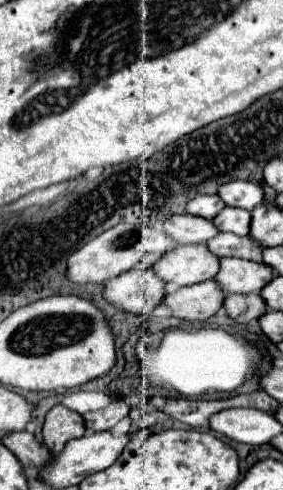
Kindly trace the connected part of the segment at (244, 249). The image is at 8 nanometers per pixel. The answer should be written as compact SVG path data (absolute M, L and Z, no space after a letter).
M220 232L214 240L208 242L208 248L216 256L236 256L246 260L252 260L254 250L264 250L264 246L258 244L258 240L254 240L252 236L234 236L232 232Z

